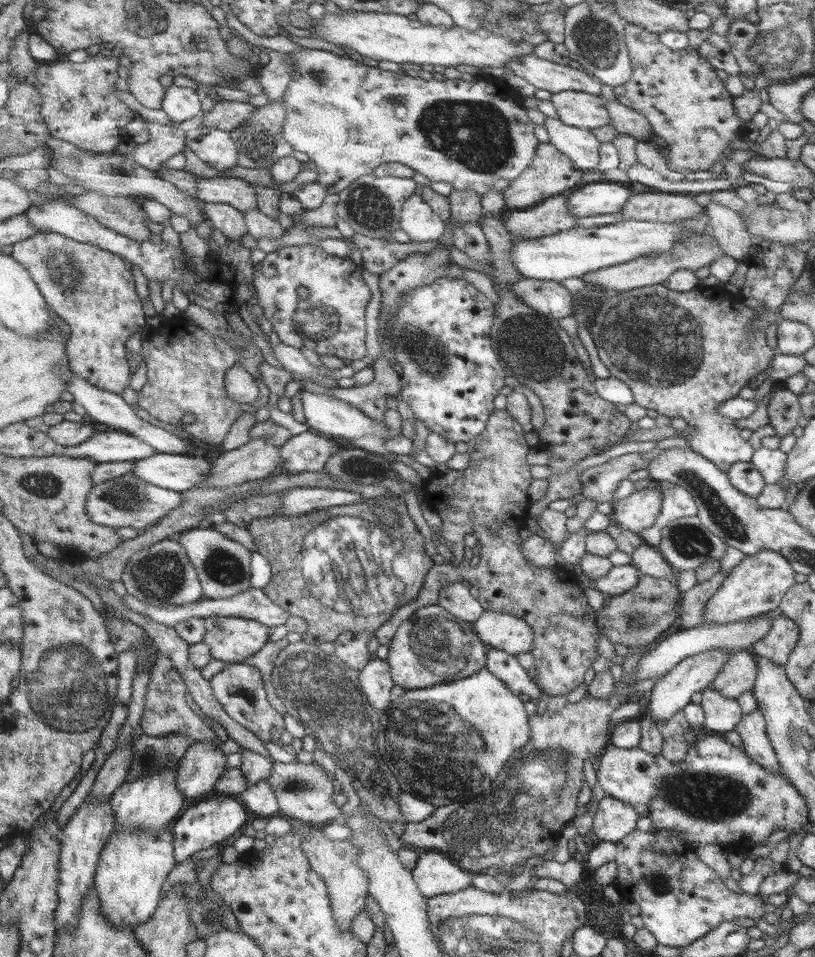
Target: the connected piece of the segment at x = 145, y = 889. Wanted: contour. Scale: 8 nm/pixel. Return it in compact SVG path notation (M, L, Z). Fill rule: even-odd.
M166 830L117 831L106 846L99 862L96 882L105 915L118 926L148 921L157 909L160 893L172 868L176 866L175 836Z

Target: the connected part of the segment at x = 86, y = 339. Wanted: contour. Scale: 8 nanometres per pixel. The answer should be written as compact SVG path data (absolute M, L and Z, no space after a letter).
M54 231L18 243L12 256L30 270L53 312L70 325L73 372L102 390L122 394L132 376L126 359L126 340L151 323L142 312L142 302L124 258Z

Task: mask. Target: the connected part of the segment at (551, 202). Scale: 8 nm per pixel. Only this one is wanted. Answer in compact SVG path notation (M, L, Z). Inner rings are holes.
M559 195L548 198L541 204L527 210L512 211L504 225L506 225L506 231L510 232L514 241L520 239L536 240L576 228L576 220L578 219L574 219L574 216L570 215L569 196Z

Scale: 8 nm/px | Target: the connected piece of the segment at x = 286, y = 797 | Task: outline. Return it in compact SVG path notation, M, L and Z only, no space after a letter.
M296 760L289 763L274 762L273 772L267 779L282 814L302 819L305 823L320 827L334 822L342 814L341 807L332 800L332 797L336 796L333 778L325 768L314 762L306 764Z

